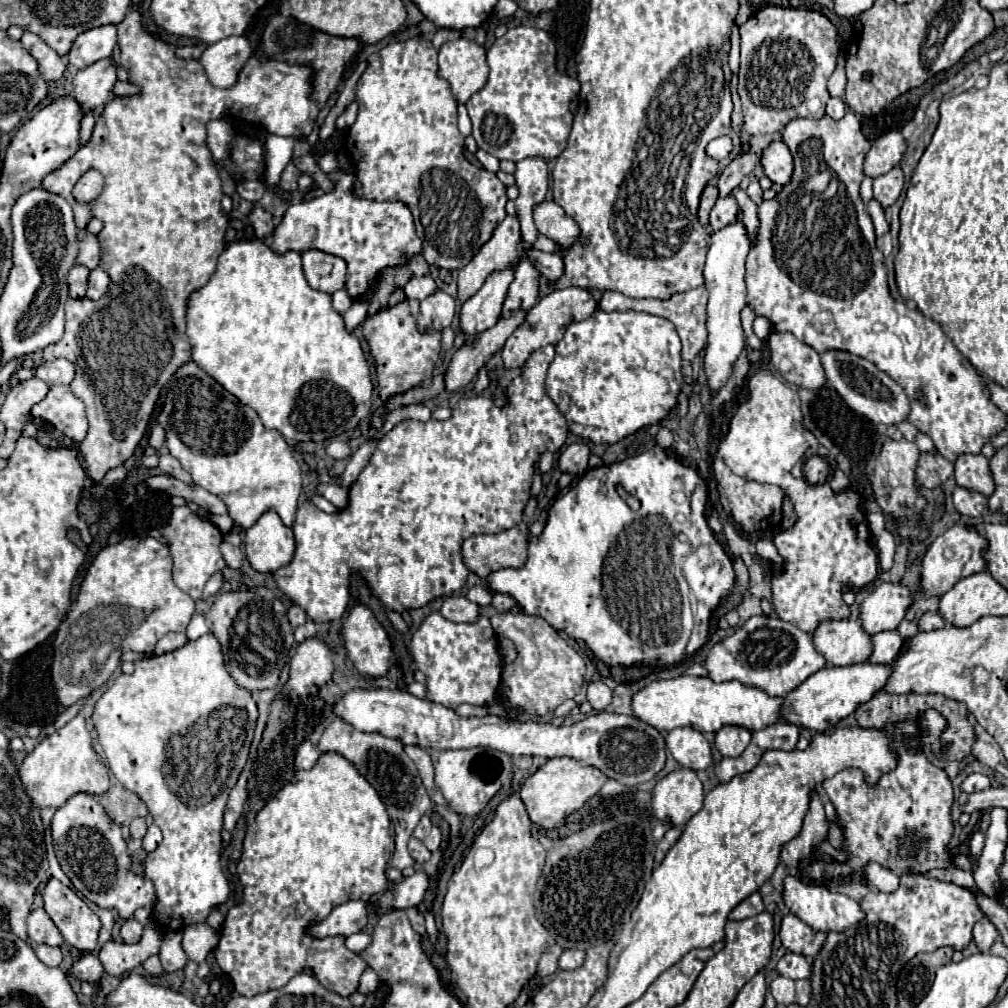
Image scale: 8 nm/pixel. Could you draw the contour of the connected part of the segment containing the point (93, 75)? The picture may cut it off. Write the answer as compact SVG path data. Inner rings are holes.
M101 58L77 72L71 94L85 110L93 110L109 100L115 82L117 62L113 58Z

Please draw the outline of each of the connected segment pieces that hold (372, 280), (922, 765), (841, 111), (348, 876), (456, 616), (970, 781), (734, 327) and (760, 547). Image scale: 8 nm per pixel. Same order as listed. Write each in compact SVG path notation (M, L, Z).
M339 168L333 170L329 178L335 182L331 192L289 206L273 232L271 248L279 254L315 248L343 258L347 262L347 292L353 300L361 300L371 286L377 284L379 274L385 268L403 266L413 256L421 254L421 240L415 234L411 210L403 202L375 202L355 196L355 174Z
M903 740L893 744L899 754L899 766L881 776L875 786L865 784L861 770L843 770L831 780L823 782L829 800L837 808L841 828L845 834L845 848L851 858L847 862L813 862L805 874L811 880L847 878L851 872L863 876L863 864L879 862L891 868L897 876L905 872L923 874L931 868L949 868L953 860L947 856L947 844L953 834L951 804L953 786L941 766L927 754L911 754Z
M829 98L829 102L827 102L827 114L831 118L835 118L835 120L843 118L845 116L845 104L843 104L843 100L841 98Z
M325 752L311 770L297 770L293 780L277 792L255 816L243 840L243 854L237 864L237 876L243 884L243 902L233 906L223 922L221 938L215 948L219 968L231 978L235 990L243 996L255 996L273 988L285 986L303 968L313 968L315 978L341 996L357 992L359 976L367 968L355 952L345 948L345 938L313 940L305 936L305 924L321 920L337 904L347 900L369 900L385 892L385 868L393 856L395 840L393 828L387 824L389 816L377 790L359 774L359 770L345 756Z
M449 596L441 606L441 616L451 622L473 622L479 616L479 606L465 596Z
M969 774L961 784L961 790L973 790L973 792L981 792L987 788L991 788L991 780L985 774Z
M739 210L737 220L711 234L711 246L705 262L705 288L709 292L707 304L707 346L703 356L705 382L711 392L717 392L733 374L733 366L745 348L745 336L741 328L739 312L745 306L745 258L751 248L749 232L743 224L743 214Z
M761 538L761 540L757 540L755 548L757 548L757 556L759 556L759 558L763 558L763 560L771 560L771 562L781 564L781 566L785 564L785 558L777 552L773 540L769 540L769 538Z

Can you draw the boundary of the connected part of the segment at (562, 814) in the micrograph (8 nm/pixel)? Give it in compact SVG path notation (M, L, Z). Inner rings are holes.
M549 758L543 766L537 768L535 774L527 778L521 788L521 800L525 802L527 814L535 824L541 828L559 828L565 824L565 818L569 814L577 812L591 796L599 794L605 782L607 776L597 768L581 766L573 758Z

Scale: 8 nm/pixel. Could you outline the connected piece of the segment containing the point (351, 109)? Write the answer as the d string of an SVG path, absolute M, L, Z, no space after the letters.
M355 102L355 104L351 104L351 106L347 106L347 110L337 118L337 128L339 128L339 130L349 128L349 126L353 124L355 116L357 116L357 102Z

